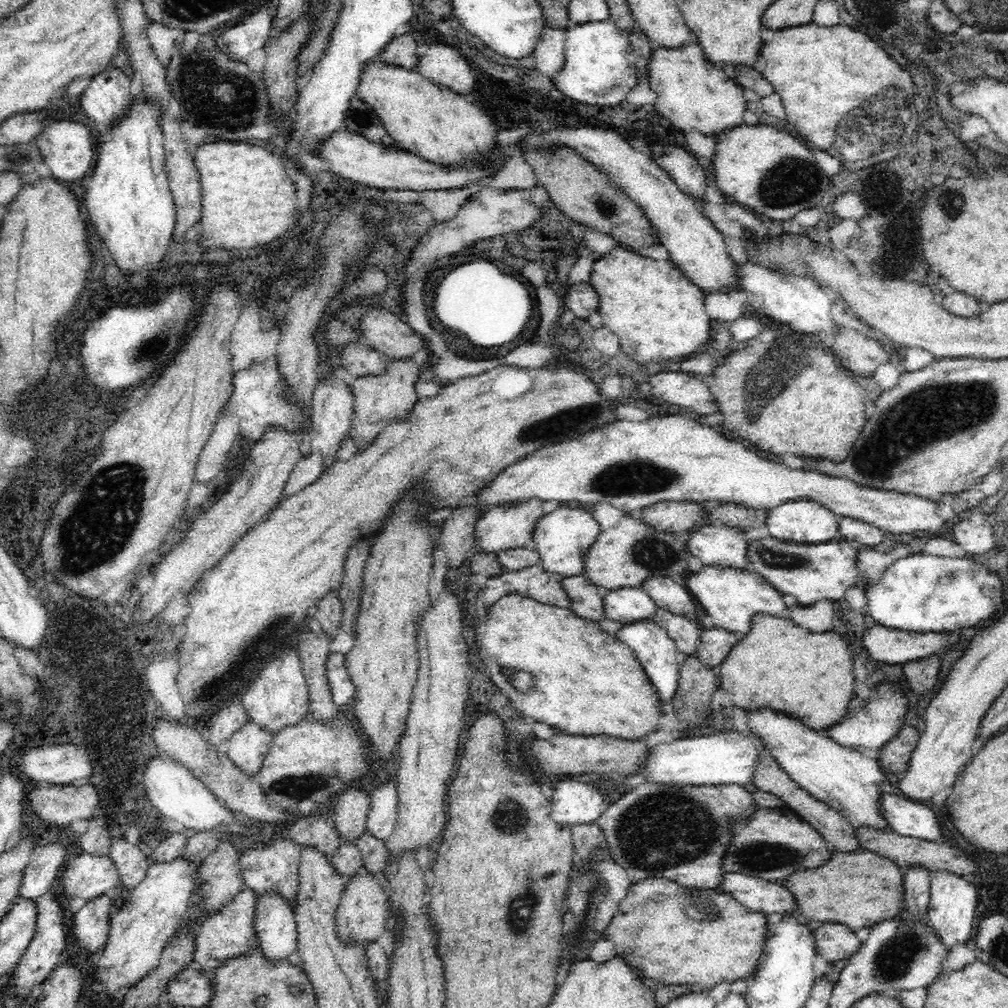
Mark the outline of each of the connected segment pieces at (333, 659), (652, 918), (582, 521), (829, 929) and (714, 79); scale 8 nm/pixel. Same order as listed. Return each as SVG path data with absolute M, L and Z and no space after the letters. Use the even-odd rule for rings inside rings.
M334 652L328 659L328 678L332 686L333 699L338 706L350 704L356 699L355 686L347 671L347 655L342 652Z
M648 878L630 888L601 934L640 976L706 991L725 980L750 976L763 955L768 930L764 913L748 910L730 893L690 888L666 878ZM710 914L716 914L716 922L702 922Z
M567 505L555 509L540 519L533 534L534 547L539 550L542 568L562 574L564 577L576 577L586 574L585 558L600 534L600 523L595 516L584 508Z
M820 923L810 930L816 954L826 958L828 963L847 958L860 946L860 939L843 924Z
M638 30L630 33L629 41L636 54L636 78L649 80L657 94L655 109L680 132L699 132L717 138L745 124L744 112L748 108L746 88L728 77L718 64L708 60L699 44L687 43L674 50L659 46L653 50L651 40Z

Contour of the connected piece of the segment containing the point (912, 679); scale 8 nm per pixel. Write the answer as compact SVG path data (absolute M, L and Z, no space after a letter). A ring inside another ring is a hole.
M932 652L928 656L903 663L905 682L911 690L920 690L920 694L926 694L928 690L933 688L938 680L940 668L942 668L942 656L940 654Z

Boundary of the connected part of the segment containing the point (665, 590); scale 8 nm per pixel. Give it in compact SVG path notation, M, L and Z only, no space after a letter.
M654 577L641 586L654 599L654 602L672 614L700 622L705 612L686 584L680 584L670 577Z

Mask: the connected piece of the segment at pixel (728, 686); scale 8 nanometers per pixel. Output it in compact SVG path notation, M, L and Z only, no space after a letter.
M772 615L755 616L752 630L741 641L734 633L711 628L700 635L695 656L710 668L720 666L720 685L732 696L734 708L750 711L772 711L796 719L815 731L840 724L848 714L848 704L854 696L854 658L844 638L833 631L812 634L796 625Z

